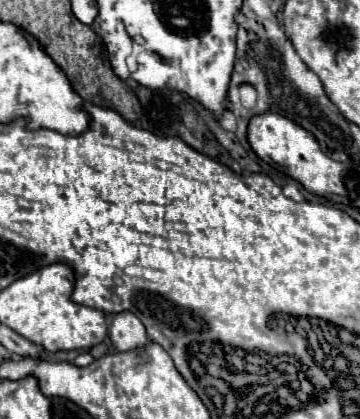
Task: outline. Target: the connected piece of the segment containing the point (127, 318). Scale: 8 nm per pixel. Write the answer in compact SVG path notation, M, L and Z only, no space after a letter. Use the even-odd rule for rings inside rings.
M132 312L114 314L112 318L114 320L110 326L110 340L118 352L138 350L138 348L144 348L148 344L144 324Z

